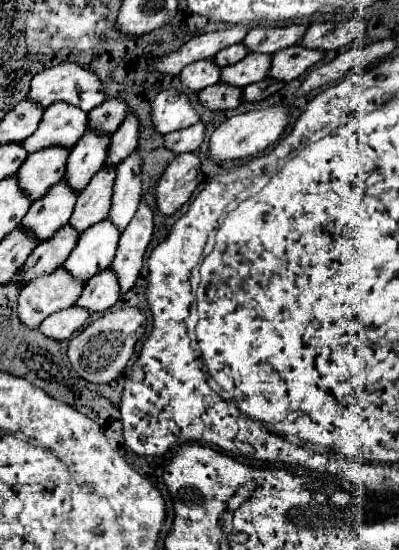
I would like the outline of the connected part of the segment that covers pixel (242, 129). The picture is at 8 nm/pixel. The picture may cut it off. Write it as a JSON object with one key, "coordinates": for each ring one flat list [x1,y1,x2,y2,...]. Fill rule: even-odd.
{"coordinates":[[276,104,276,106,264,108,264,110,254,110,254,112,246,112,246,114,228,118,210,136,210,144,208,144,210,160,214,164,222,164,222,162,230,162,230,160,256,156,258,152,266,150,270,144,274,144,278,140,278,136,284,132,284,128,288,124,288,114,290,114,288,106]]}

